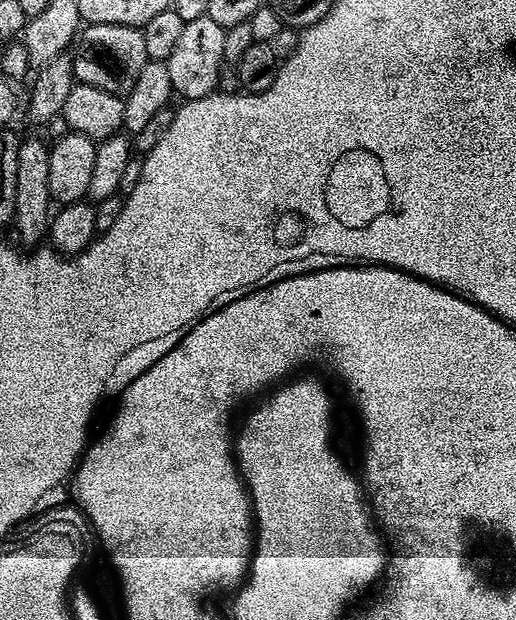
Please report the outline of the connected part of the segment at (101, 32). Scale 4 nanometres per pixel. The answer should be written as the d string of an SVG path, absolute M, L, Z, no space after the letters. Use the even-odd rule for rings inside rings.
M88 24L79 33L70 55L72 75L79 83L86 86L98 86L98 90L106 90L121 98L127 96L129 90L134 86L134 82L138 82L138 74L142 74L142 66L146 66L149 61L144 33L134 24Z

